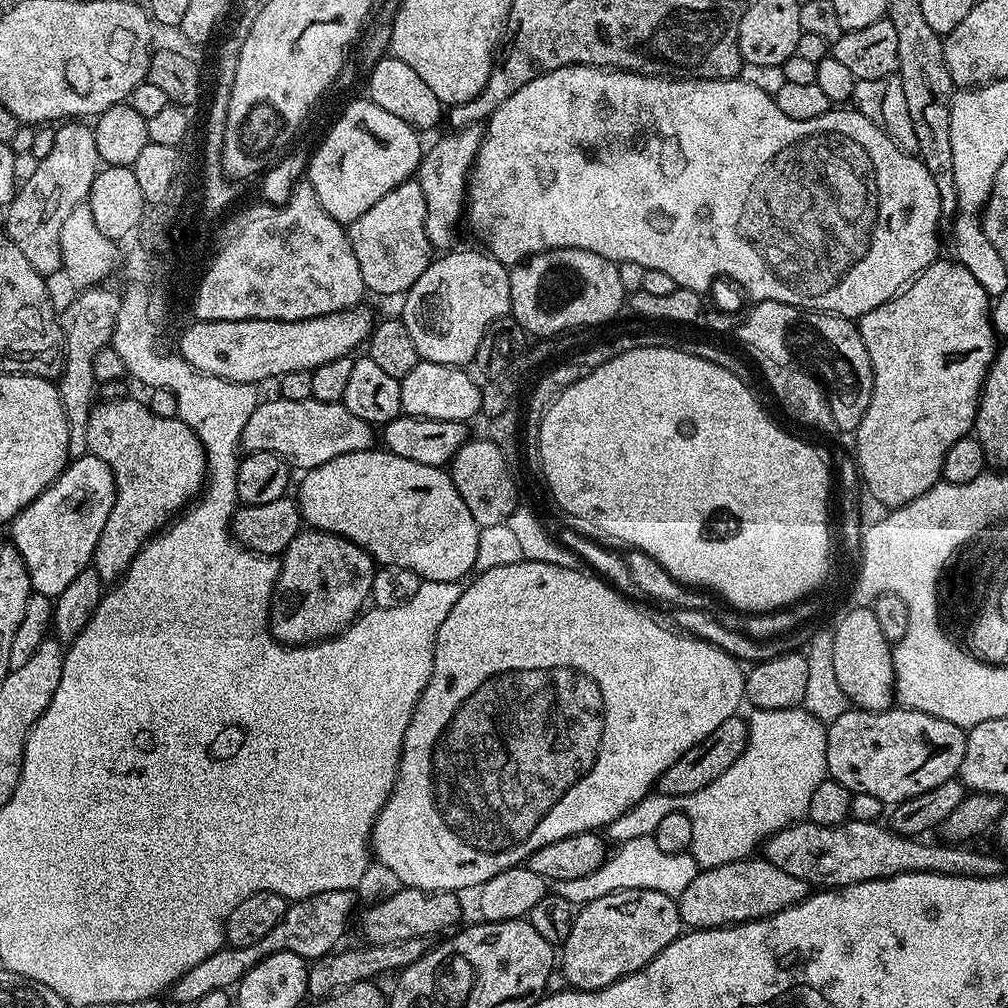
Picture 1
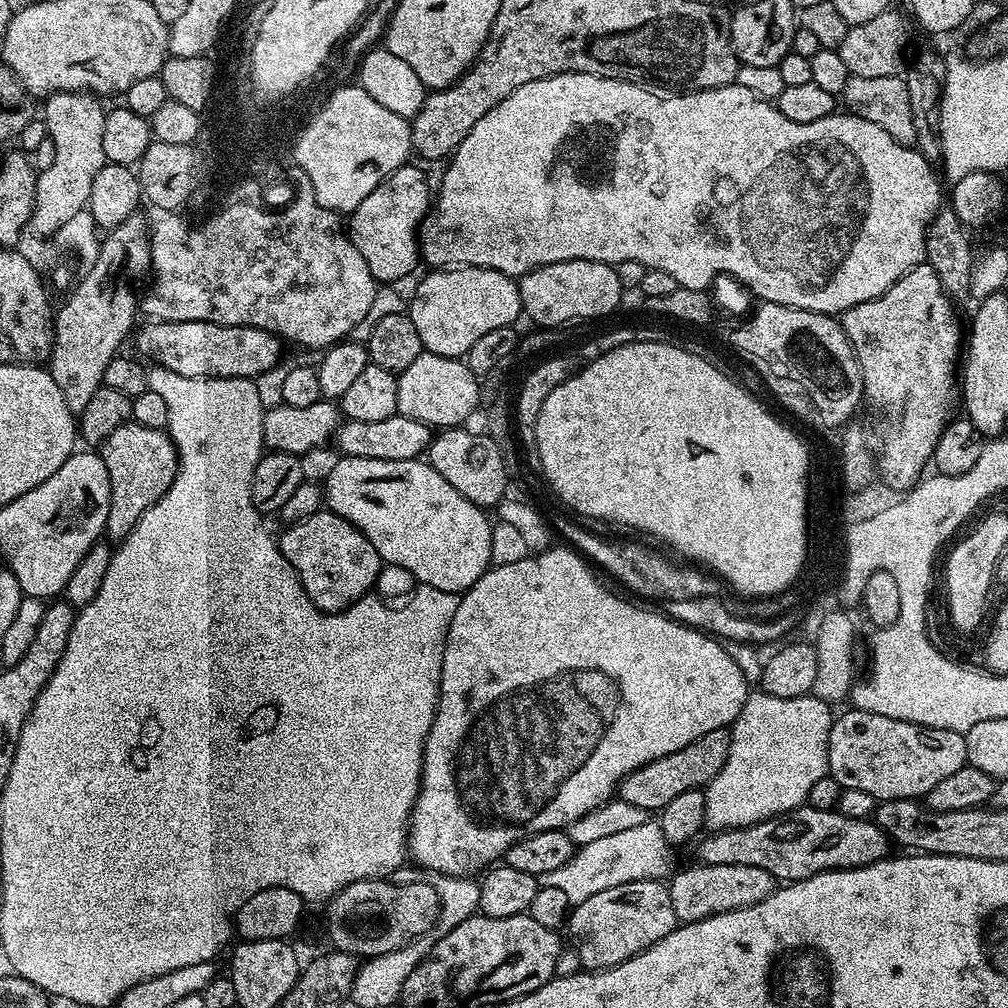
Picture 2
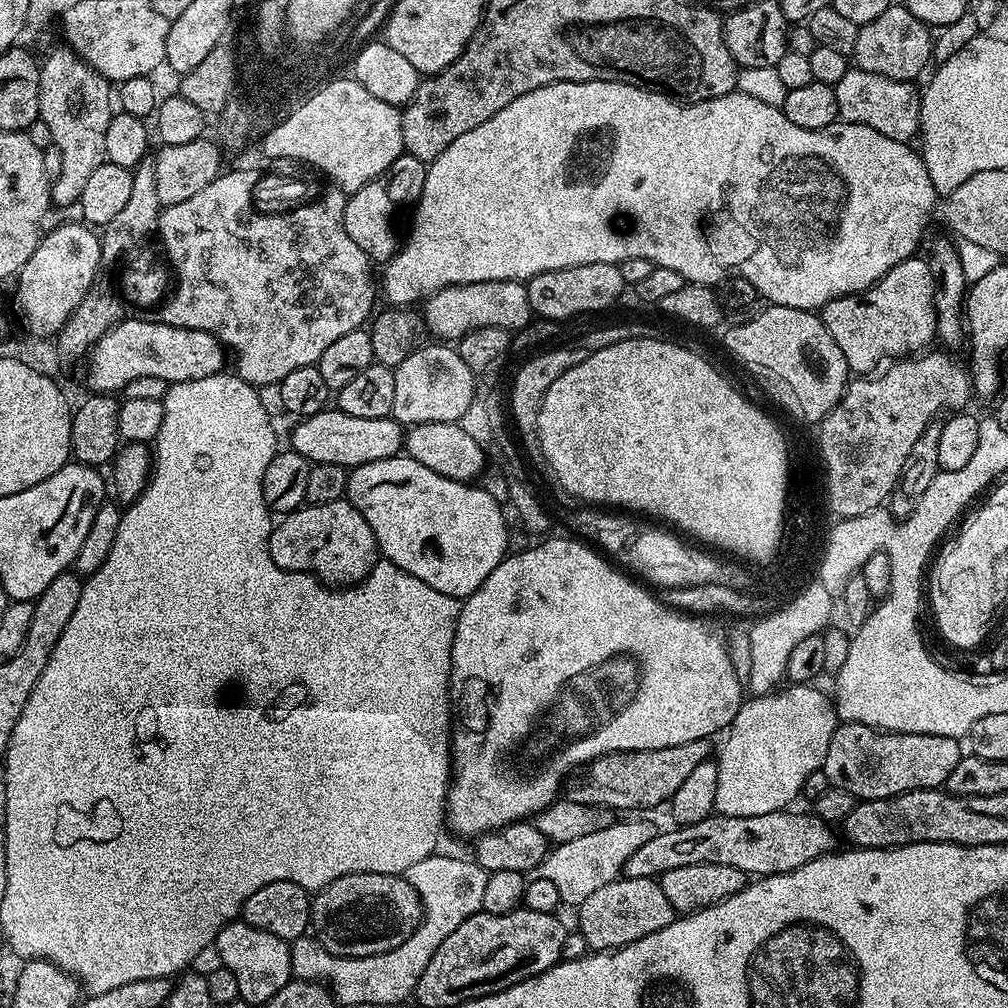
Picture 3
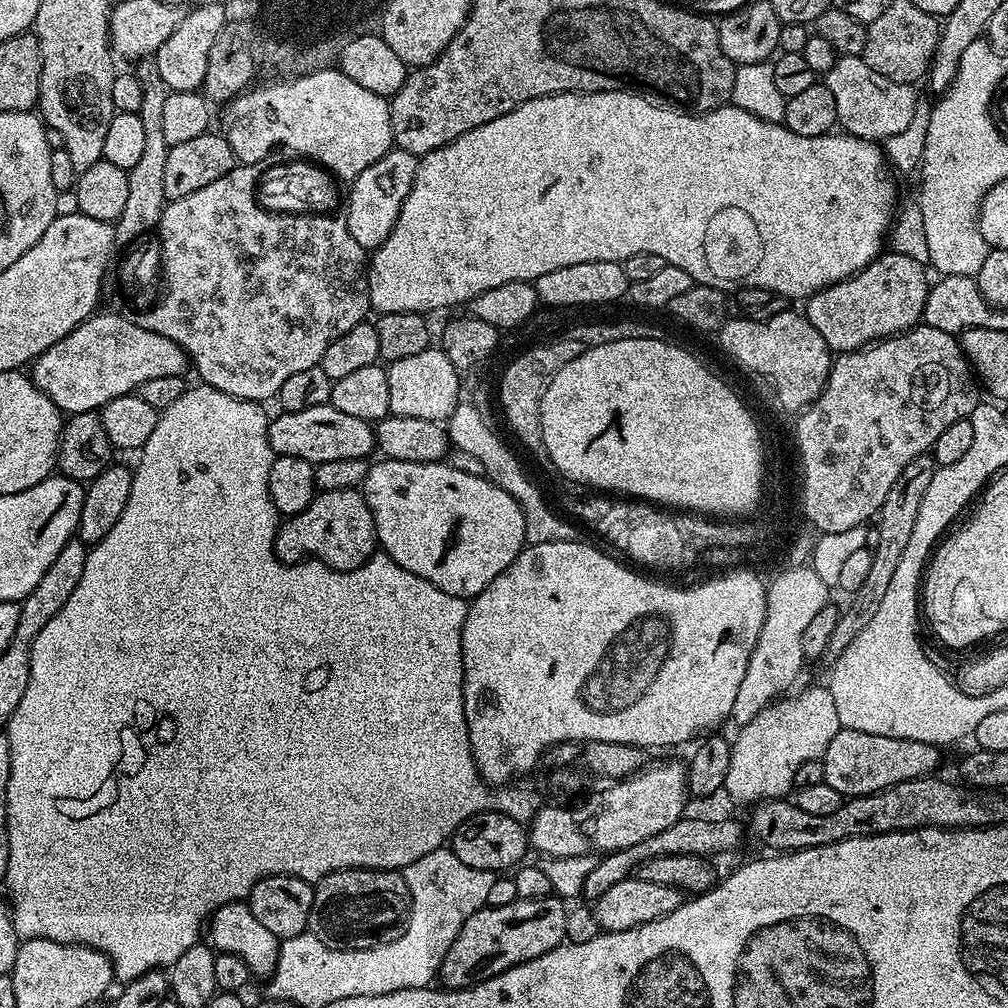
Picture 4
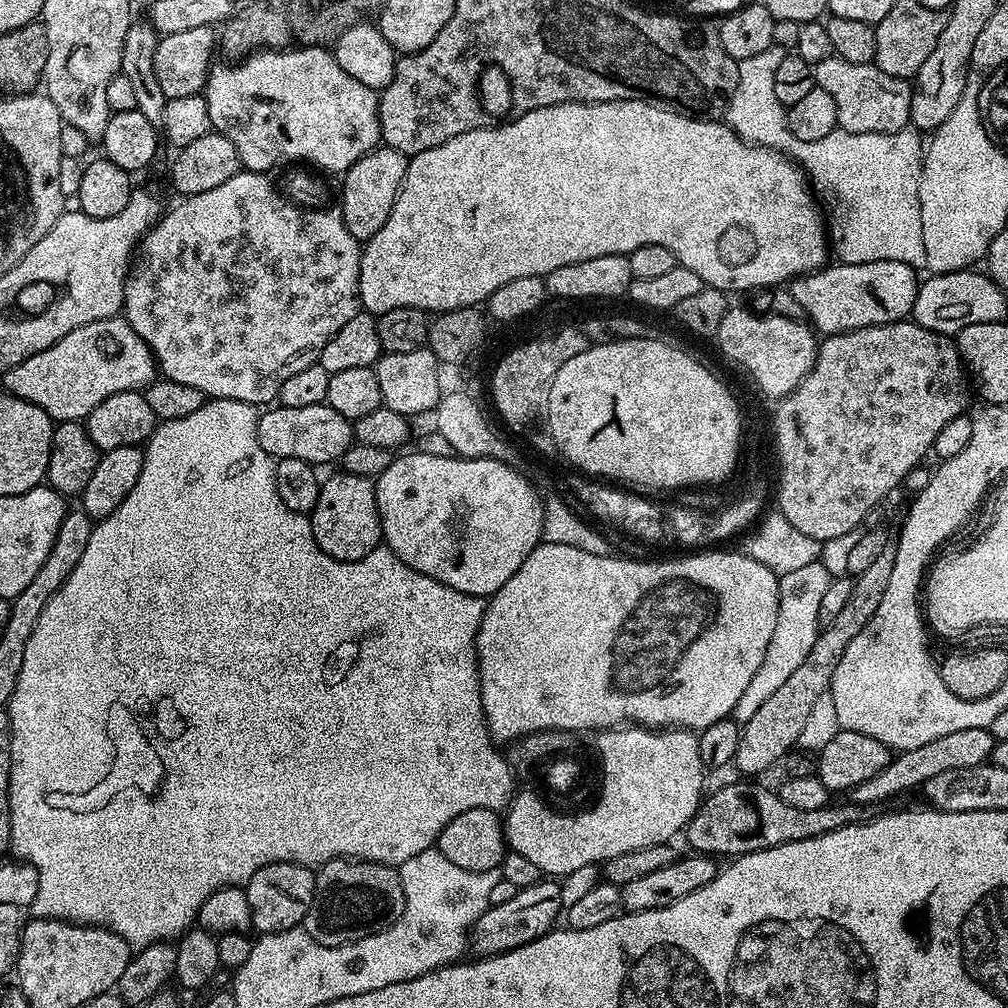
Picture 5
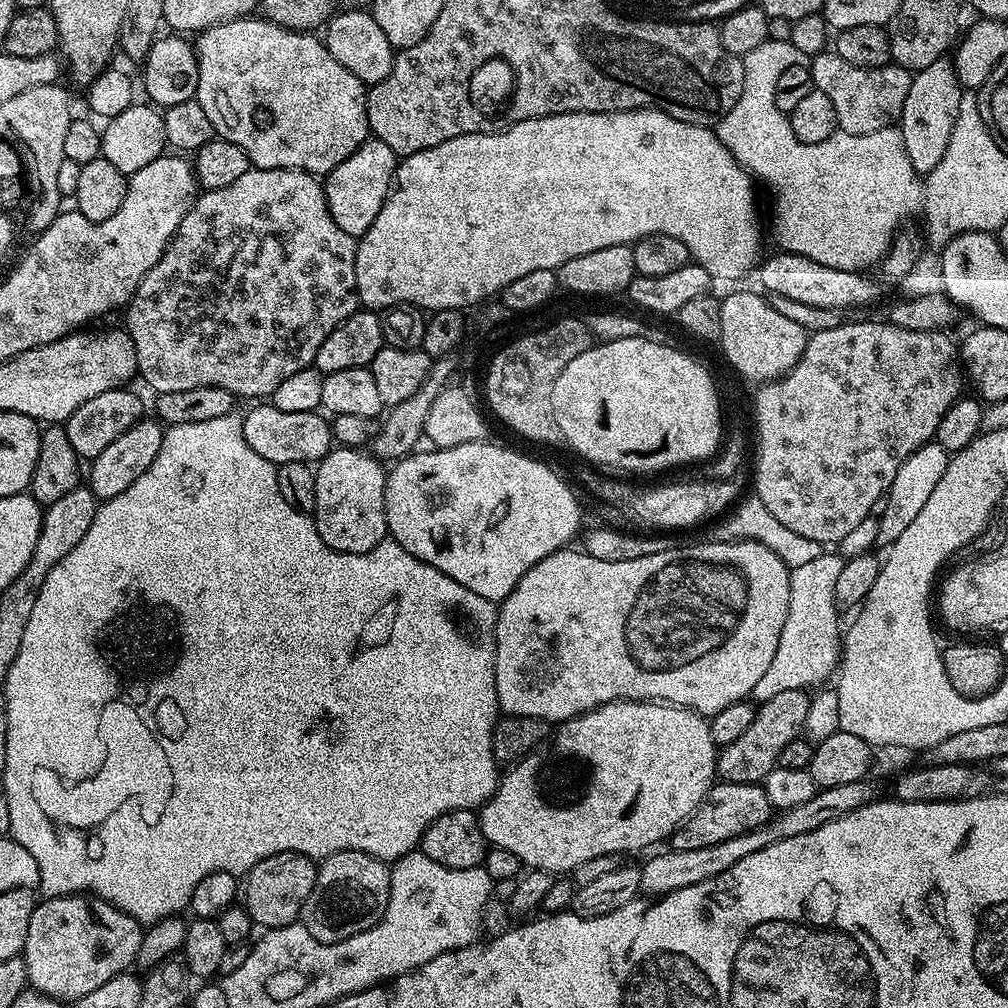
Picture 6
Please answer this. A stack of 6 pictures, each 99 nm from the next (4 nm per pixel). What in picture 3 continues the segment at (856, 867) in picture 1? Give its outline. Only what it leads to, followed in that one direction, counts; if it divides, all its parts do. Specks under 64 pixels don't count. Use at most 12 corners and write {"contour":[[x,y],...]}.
{"contour":[[713,814],[660,830],[623,875],[656,878],[694,862],[752,878],[837,851],[815,814]]}

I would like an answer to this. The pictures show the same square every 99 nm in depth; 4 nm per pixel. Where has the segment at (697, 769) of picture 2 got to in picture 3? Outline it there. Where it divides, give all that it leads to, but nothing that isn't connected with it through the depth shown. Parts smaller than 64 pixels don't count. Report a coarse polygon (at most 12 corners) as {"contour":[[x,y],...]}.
{"contour":[[708,740],[611,752],[567,777],[567,799],[667,805]]}

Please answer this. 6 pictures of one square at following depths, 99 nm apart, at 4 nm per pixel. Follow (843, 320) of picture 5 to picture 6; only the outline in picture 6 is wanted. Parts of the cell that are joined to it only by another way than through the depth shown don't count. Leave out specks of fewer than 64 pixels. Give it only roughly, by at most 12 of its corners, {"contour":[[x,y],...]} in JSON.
{"contour":[[783,250],[759,265],[759,287],[803,305],[864,308],[880,288]]}

